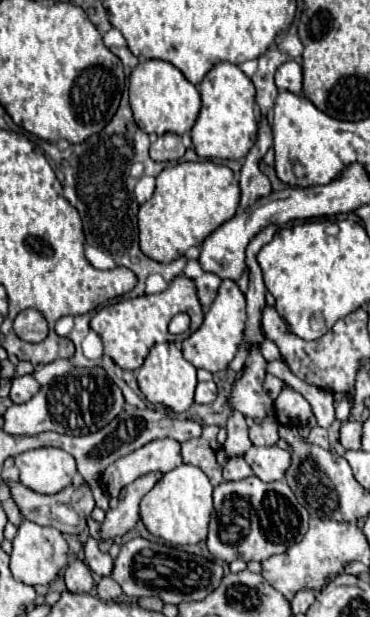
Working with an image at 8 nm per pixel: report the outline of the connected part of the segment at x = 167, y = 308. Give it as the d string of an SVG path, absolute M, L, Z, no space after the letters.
M177 276L167 286L167 290L161 294L153 294L153 296L143 294L137 298L129 298L129 300L117 302L117 304L103 306L101 310L97 310L93 314L91 328L101 336L103 346L105 346L105 354L111 356L115 364L119 364L123 370L137 370L137 368L141 368L145 356L149 354L149 350L155 342L169 342L171 340L171 334L167 332L167 324L179 312L187 312L191 316L191 328L189 328L189 332L185 332L181 336L173 336L173 342L185 340L203 322L203 308L197 298L197 288L195 288L193 280L189 280L185 276Z

